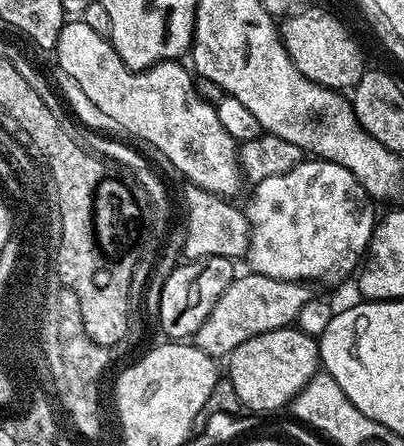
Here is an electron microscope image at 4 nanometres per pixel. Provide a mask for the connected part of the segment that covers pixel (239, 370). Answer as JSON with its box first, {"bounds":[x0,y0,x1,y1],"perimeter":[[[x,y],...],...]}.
{"bounds":[225,326,320,412],"perimeter":[[[288,326],[265,334],[257,334],[231,351],[231,355],[226,361],[228,364],[225,376],[231,380],[233,390],[236,391],[239,403],[244,409],[248,408],[251,412],[275,412],[278,408],[283,407],[286,409],[295,396],[316,375],[317,369],[320,367],[316,341],[312,337],[310,340],[305,333],[298,332],[297,329],[298,327]]]}

